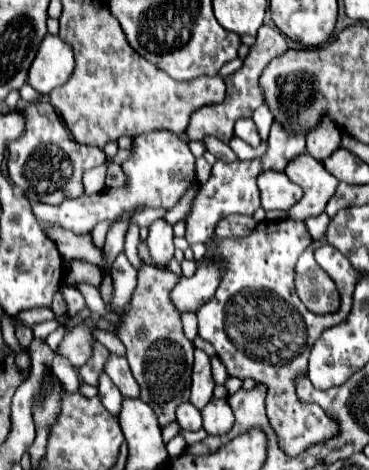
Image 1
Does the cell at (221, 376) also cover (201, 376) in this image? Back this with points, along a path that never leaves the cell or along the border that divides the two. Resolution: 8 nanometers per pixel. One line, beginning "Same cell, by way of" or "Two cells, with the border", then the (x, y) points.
Two cells, with the border (210, 357), (211, 371), (216, 385)

